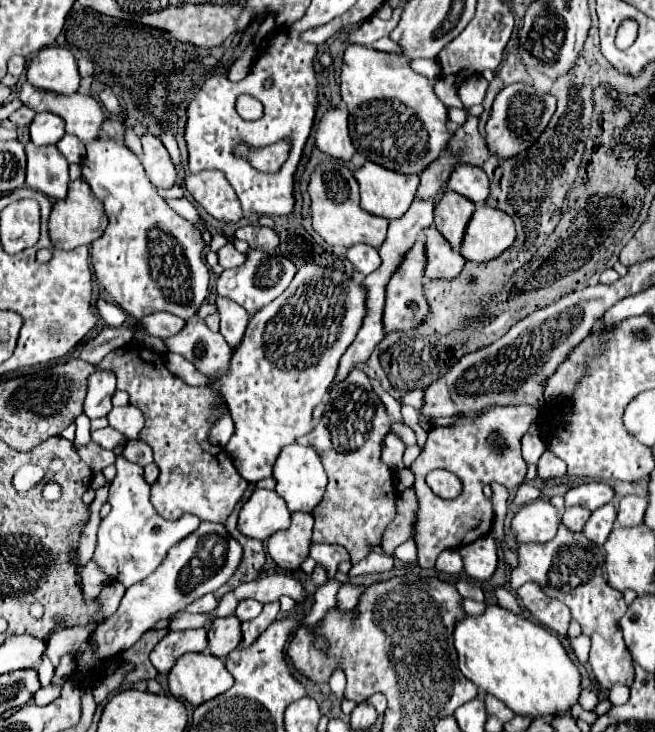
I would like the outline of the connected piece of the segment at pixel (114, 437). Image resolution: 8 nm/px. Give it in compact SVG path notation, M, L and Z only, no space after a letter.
M106 426L106 428L102 428L102 430L94 430L94 432L92 432L92 440L98 442L102 448L112 450L116 444L126 442L126 436L122 436L122 434L120 434L118 430L114 430L112 426Z

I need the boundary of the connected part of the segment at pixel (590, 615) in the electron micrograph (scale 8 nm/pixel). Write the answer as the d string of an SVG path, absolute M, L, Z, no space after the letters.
M560 526L552 542L524 544L518 548L518 556L520 560L518 566L512 570L510 586L518 590L526 582L536 582L546 594L562 600L570 608L572 618L582 626L582 632L592 640L588 662L598 682L604 688L612 688L614 684L632 686L634 662L632 658L628 658L628 650L624 646L620 630L620 618L626 614L628 606L622 592L610 588L604 580L604 552L596 544L588 542L582 532L572 534L570 530L564 530L564 526Z

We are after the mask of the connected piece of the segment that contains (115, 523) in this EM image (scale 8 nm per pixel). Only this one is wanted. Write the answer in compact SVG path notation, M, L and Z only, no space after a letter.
M121 455L116 458L117 474L108 484L112 506L110 514L100 522L98 544L92 560L108 576L108 580L120 582L126 588L144 580L152 574L166 558L168 550L194 534L200 526L200 518L194 514L184 514L178 520L162 518L150 504L150 484L144 480L144 470L137 464L128 462Z

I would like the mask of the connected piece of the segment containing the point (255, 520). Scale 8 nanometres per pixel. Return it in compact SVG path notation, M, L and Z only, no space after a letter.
M254 490L238 516L238 530L244 536L262 542L268 540L276 530L286 530L288 526L290 526L290 510L284 506L284 500L274 490Z

